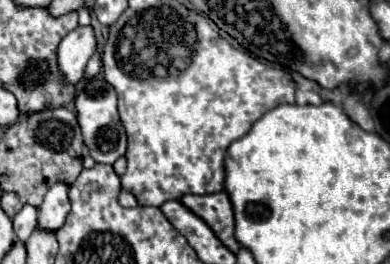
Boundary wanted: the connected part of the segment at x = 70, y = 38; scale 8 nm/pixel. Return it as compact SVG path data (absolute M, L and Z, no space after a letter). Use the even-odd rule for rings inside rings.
M90 25L70 31L58 45L58 69L62 73L62 83L76 85L84 77L86 63L94 51L96 35Z

